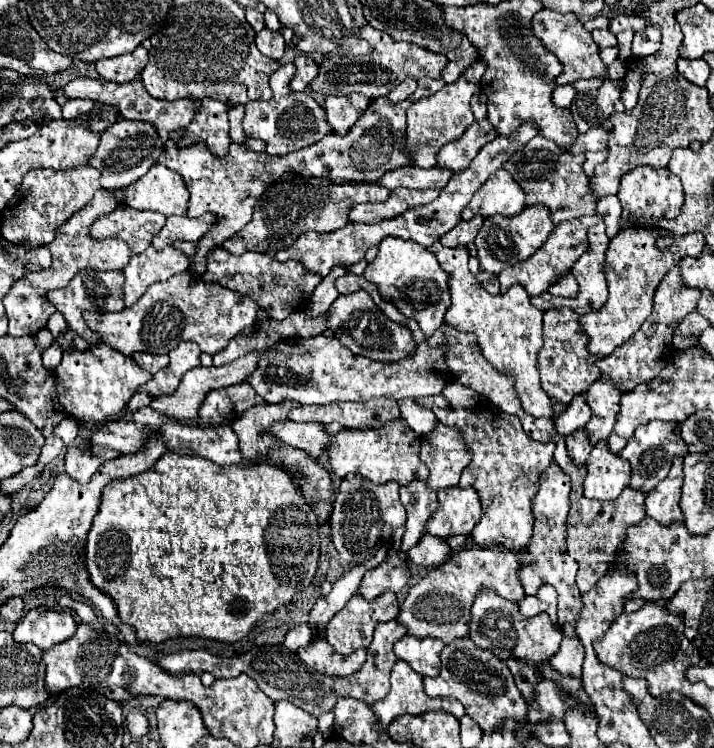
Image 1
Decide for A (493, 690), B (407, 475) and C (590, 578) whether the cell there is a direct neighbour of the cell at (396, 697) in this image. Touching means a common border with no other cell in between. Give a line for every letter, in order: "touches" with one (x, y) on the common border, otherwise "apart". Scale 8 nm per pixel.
A: touches (443, 697)
B: apart
C: apart

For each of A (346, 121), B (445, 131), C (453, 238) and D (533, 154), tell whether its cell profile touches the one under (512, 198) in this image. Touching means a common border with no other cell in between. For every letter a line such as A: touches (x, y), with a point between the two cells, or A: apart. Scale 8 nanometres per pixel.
A: apart
B: apart
C: touches (473, 217)
D: touches (517, 183)

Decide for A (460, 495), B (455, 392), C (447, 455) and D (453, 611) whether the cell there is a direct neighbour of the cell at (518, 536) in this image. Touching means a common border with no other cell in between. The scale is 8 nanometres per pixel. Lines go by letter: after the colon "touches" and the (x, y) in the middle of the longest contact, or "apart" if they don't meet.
A: touches (479, 501)
B: touches (468, 408)
C: touches (464, 447)
D: touches (485, 547)

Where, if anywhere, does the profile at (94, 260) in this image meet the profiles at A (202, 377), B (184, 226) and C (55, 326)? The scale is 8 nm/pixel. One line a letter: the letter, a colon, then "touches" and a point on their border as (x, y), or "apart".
A: apart
B: apart
C: touches (49, 318)

